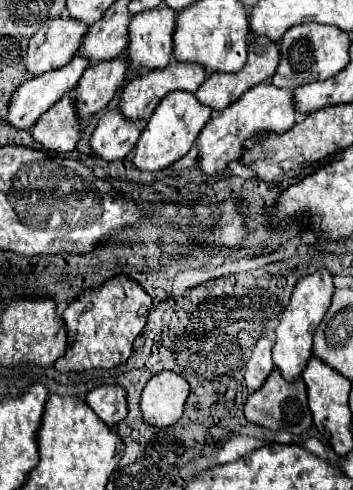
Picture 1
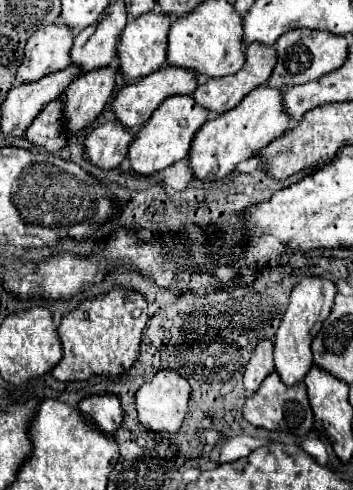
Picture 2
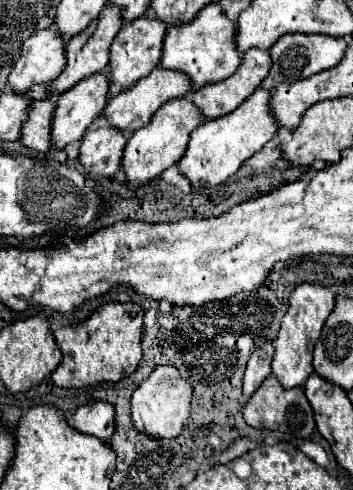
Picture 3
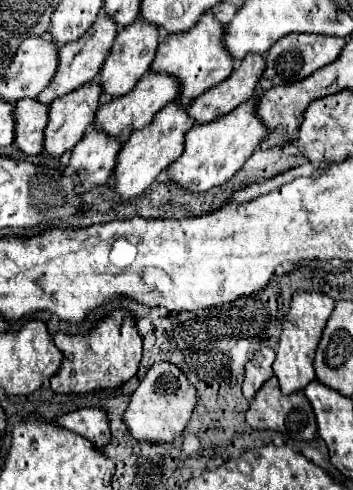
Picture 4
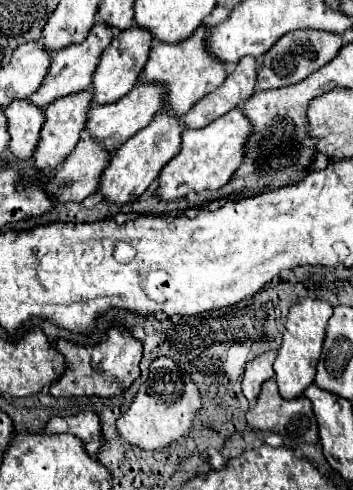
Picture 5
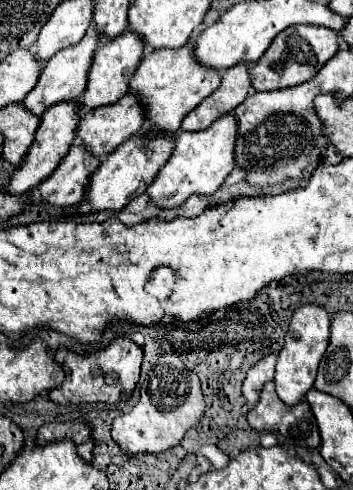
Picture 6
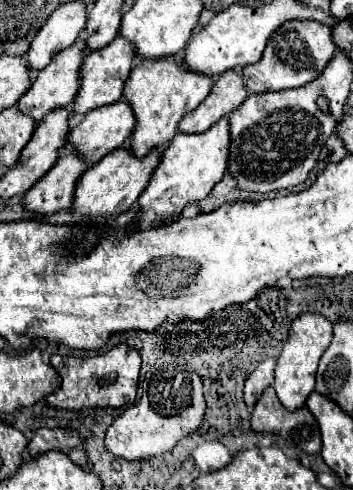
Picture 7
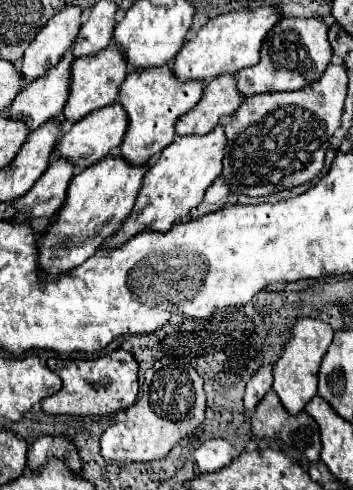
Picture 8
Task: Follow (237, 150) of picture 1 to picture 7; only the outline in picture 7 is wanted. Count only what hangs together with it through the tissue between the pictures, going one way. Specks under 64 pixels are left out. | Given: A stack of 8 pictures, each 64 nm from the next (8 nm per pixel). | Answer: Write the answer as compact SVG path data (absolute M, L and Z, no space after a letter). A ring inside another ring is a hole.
M228 118L218 120L212 128L202 134L182 134L178 132L170 146L164 150L164 158L160 166L154 170L150 184L140 194L140 218L128 226L134 228L156 228L164 224L172 216L180 216L188 202L204 200L212 188L224 178L228 168L228 148L230 148L230 132L228 132Z

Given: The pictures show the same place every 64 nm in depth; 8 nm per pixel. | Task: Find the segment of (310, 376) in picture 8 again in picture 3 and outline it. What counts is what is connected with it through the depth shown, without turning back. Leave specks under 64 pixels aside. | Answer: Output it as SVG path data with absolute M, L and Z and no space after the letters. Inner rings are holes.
M304 282L304 284L298 284L294 288L294 292L290 294L290 308L282 318L282 326L278 330L278 338L274 344L276 352L274 352L274 360L272 360L272 372L276 374L276 378L280 380L280 384L284 388L302 386L306 382L306 378L314 372L312 350L314 350L314 344L320 338L322 326L332 310L334 310L334 292L322 284Z

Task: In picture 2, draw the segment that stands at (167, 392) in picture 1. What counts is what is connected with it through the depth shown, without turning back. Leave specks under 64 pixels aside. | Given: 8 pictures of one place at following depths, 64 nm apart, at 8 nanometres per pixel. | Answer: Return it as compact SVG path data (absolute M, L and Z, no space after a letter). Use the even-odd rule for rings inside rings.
M160 370L150 382L146 382L136 392L138 420L142 422L144 428L154 432L178 432L188 410L188 398L190 398L190 384L174 370Z

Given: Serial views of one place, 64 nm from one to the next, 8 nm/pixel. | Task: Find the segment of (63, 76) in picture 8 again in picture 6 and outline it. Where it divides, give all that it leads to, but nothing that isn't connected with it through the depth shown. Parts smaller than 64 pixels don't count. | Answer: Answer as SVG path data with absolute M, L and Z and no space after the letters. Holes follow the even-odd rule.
M90 26L86 36L78 44L68 46L68 48L56 52L48 60L48 64L44 66L44 72L40 74L40 80L38 80L36 88L26 96L26 100L22 104L30 112L34 112L36 116L42 116L44 110L50 108L56 102L80 98L80 92L84 92L84 84L88 84L88 64L92 64L92 52L100 46L100 42L102 42L102 36L96 32L94 26Z

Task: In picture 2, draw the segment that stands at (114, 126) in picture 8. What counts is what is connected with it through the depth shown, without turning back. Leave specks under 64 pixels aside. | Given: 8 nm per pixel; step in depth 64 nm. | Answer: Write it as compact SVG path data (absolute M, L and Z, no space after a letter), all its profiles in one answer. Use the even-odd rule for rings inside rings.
M162 66L160 70L136 80L134 84L126 84L120 88L120 92L116 94L114 100L114 114L116 118L130 130L136 130L138 126L142 126L152 112L164 102L164 98L174 96L174 94L192 94L198 86L196 76L192 76L192 72L188 72L186 68L172 68L172 66Z

